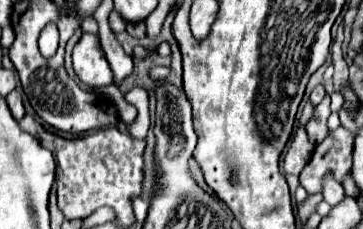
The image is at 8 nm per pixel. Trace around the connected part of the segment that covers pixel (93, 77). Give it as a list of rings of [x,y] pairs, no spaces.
[[[83,33],[73,49],[73,69],[77,77],[91,87],[105,87],[113,83],[113,73],[107,59],[103,57],[97,35]]]

